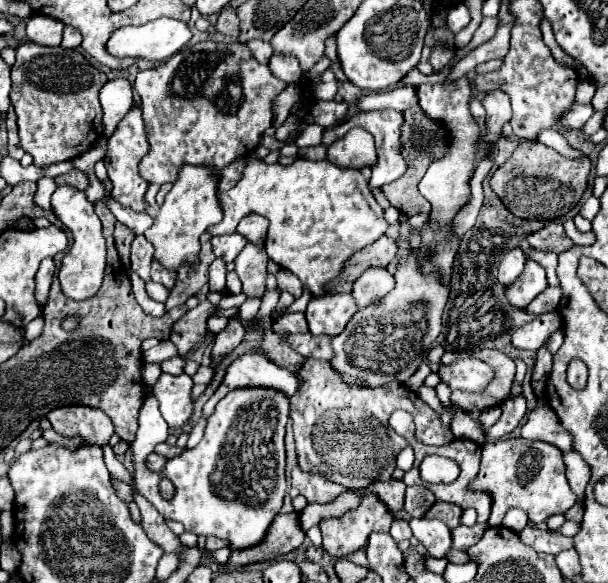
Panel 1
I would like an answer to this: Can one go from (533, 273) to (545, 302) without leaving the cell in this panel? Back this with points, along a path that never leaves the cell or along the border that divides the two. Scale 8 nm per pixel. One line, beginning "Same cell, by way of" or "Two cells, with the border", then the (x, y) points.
Two cells, with the border (525, 310), (526, 306), (531, 304), (532, 300), (535, 300), (536, 296), (539, 296), (540, 292), (546, 290), (549, 286)

